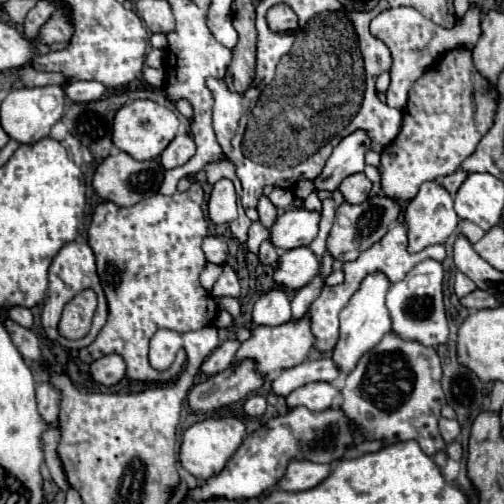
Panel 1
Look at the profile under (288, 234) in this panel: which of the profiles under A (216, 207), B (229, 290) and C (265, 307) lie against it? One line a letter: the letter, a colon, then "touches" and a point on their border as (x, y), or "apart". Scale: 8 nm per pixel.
A: apart
B: apart
C: apart

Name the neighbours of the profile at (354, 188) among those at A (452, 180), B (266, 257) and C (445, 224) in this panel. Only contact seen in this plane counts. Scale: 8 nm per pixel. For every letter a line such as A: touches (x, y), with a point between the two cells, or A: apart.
A: apart
B: apart
C: apart

